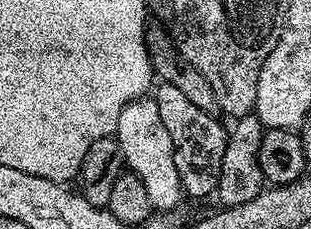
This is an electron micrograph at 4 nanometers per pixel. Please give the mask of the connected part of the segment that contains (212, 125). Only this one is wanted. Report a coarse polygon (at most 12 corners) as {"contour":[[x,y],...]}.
{"contour":[[159,83],[152,99],[172,138],[187,197],[217,193],[227,129]]}

